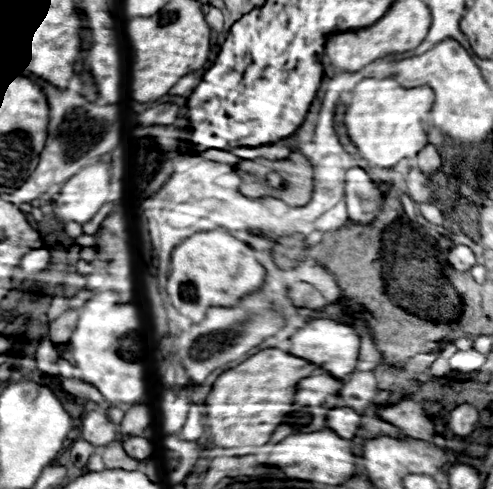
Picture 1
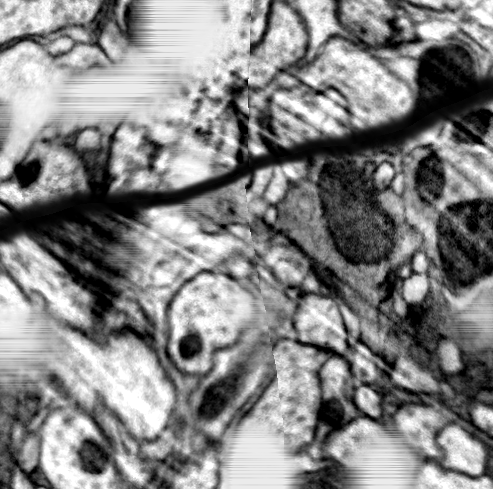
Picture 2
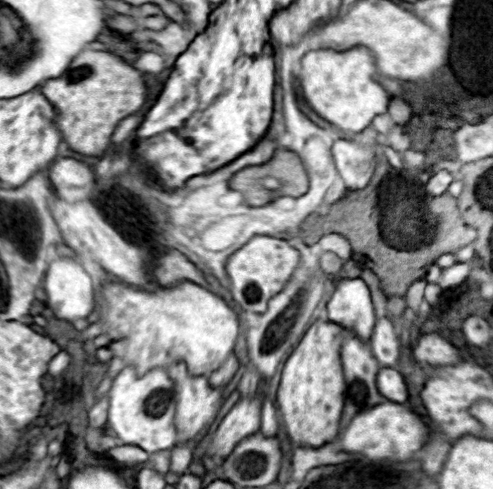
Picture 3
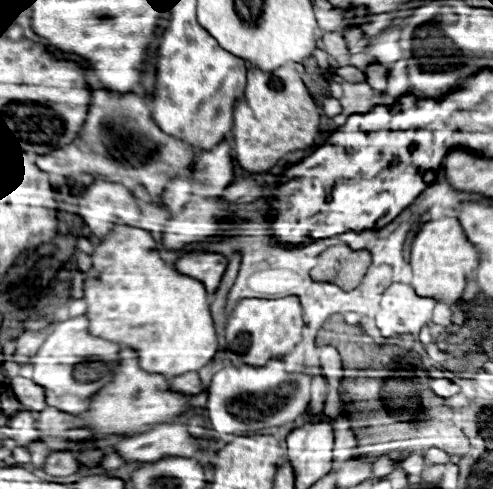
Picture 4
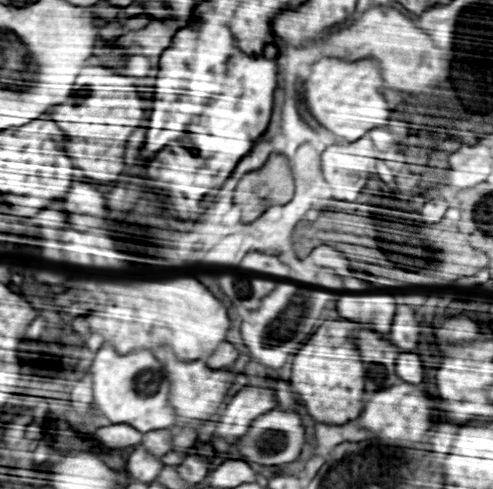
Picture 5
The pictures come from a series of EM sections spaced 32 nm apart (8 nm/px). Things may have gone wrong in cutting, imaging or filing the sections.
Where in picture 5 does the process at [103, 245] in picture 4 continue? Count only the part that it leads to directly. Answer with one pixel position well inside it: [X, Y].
[136, 307]

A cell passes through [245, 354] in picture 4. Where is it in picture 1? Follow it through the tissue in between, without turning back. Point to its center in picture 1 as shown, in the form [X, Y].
[210, 271]

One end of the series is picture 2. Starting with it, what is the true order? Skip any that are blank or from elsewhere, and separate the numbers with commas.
2, 1, 3, 5, 4

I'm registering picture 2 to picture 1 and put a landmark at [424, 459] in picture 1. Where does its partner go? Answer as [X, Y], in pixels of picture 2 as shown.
[442, 410]

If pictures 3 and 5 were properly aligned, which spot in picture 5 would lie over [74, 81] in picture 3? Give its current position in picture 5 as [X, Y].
[79, 103]

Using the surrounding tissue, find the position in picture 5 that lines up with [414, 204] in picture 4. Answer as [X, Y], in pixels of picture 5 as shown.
[277, 82]

